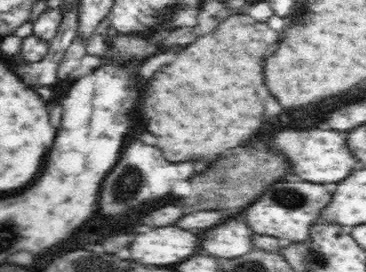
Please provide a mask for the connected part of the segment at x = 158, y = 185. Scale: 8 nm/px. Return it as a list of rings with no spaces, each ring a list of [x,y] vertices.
[[[134,141],[128,147],[124,147],[124,153],[118,163],[104,177],[104,183],[100,189],[100,213],[104,217],[126,217],[130,213],[132,215],[140,213],[144,209],[144,205],[150,205],[152,201],[170,195],[172,185],[176,181],[188,179],[194,173],[196,173],[194,165],[172,165],[172,163],[164,161],[158,147],[150,147],[140,141]]]

